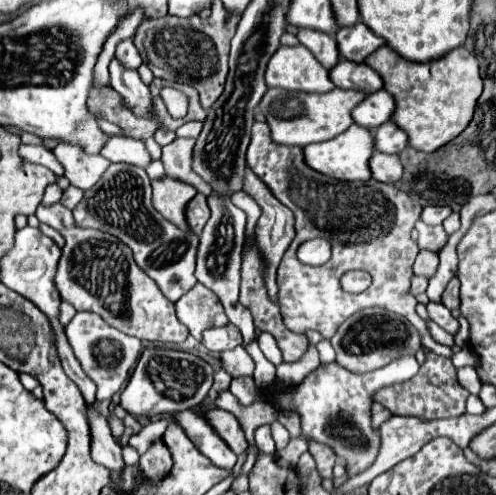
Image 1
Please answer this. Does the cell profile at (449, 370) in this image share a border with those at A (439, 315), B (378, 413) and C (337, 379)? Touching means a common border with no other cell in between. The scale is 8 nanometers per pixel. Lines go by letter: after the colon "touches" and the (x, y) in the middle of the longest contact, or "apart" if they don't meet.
A: apart
B: touches (384, 406)
C: touches (392, 384)

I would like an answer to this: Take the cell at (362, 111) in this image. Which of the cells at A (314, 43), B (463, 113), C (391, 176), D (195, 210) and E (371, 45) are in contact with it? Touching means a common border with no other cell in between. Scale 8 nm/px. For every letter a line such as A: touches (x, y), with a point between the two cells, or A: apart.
A: apart
B: touches (393, 100)
C: apart
D: apart
E: apart

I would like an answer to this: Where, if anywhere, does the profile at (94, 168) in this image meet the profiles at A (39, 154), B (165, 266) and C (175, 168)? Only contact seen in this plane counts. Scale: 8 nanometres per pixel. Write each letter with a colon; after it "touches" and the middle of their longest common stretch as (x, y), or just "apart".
A: touches (58, 161)
B: touches (99, 179)
C: apart

